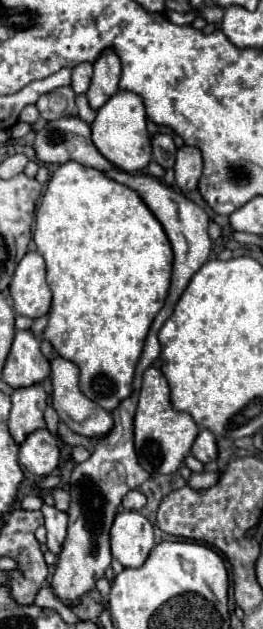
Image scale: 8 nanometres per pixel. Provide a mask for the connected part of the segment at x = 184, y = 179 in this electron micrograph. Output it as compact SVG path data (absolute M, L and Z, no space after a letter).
M189 145L181 147L177 151L177 161L175 161L173 171L175 171L175 181L177 181L179 191L183 191L183 193L195 191L201 171L203 171L201 151L197 147L189 147Z

